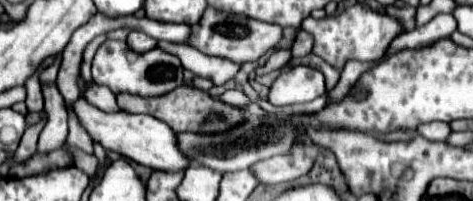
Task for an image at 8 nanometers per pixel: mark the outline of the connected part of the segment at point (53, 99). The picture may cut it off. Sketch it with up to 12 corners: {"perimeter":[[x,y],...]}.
{"perimeter":[[41,84],[47,124],[37,152],[65,144],[67,110],[53,84]]}

